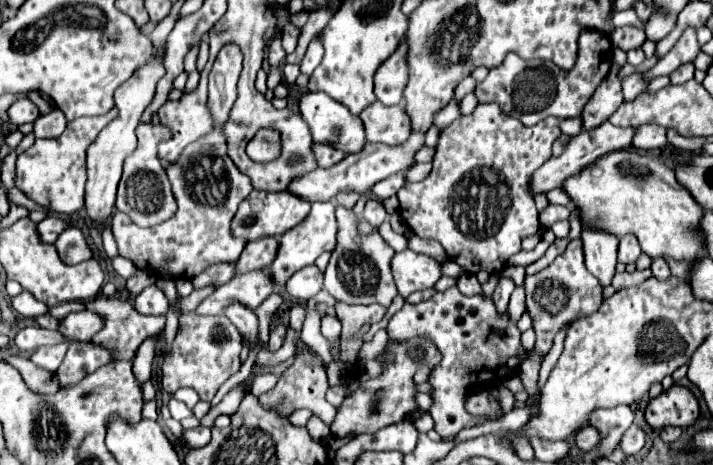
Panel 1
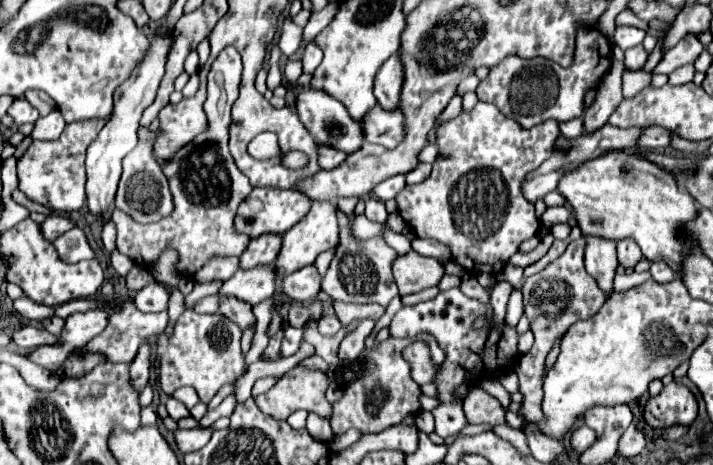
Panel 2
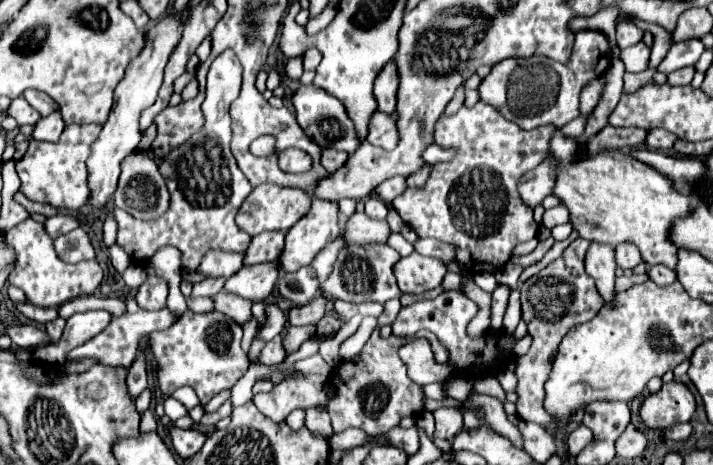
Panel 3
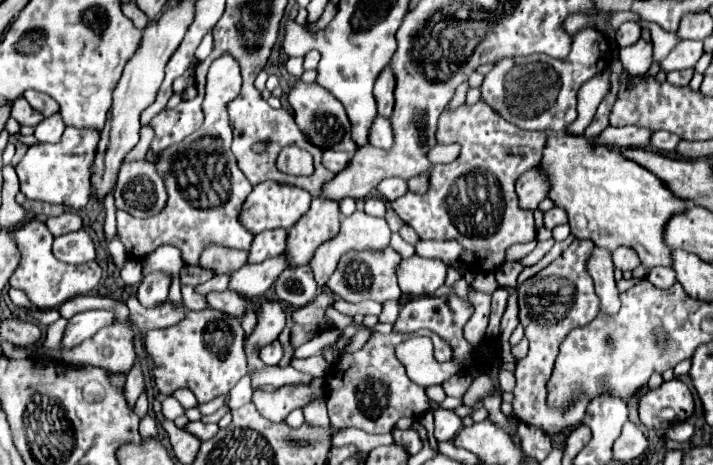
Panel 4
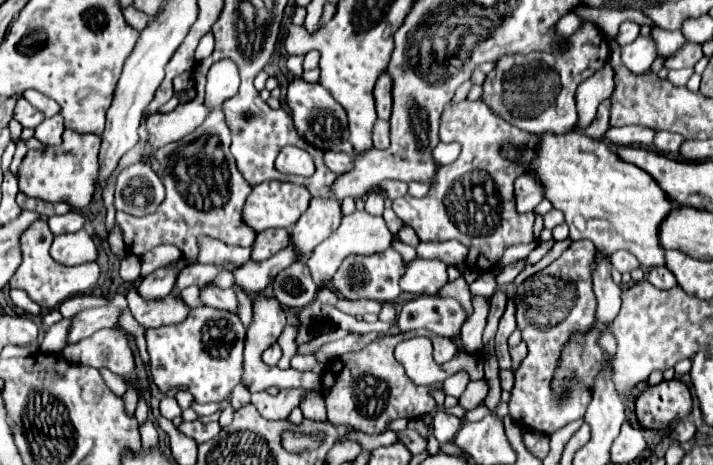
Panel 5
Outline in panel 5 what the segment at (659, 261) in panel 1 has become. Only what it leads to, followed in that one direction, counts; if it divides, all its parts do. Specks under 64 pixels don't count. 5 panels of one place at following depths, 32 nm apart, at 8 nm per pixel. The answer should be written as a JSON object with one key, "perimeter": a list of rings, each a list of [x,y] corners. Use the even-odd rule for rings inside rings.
{"perimeter":[[[658,266],[658,268],[650,270],[648,282],[654,284],[656,288],[660,288],[660,290],[668,290],[668,288],[672,288],[676,284],[676,278],[672,278],[672,272],[668,272],[668,268]]]}

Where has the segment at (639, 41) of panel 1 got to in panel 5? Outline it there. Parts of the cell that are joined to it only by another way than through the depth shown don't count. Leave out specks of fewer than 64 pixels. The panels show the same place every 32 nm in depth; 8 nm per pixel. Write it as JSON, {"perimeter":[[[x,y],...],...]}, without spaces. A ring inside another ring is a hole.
{"perimeter":[[[624,22],[620,26],[620,32],[616,34],[616,42],[620,42],[620,46],[626,46],[632,40],[636,40],[638,34],[640,34],[640,26],[636,22]]]}

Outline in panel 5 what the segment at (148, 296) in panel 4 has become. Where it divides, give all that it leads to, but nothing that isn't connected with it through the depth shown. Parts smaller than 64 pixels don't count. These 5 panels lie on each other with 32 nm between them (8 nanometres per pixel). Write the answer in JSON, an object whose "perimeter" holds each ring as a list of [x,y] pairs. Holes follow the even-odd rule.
{"perimeter":[[[180,258],[180,262],[176,266],[160,268],[156,272],[148,274],[146,278],[142,278],[142,282],[138,286],[140,296],[144,296],[144,300],[162,300],[162,296],[168,296],[176,276],[180,274],[180,270],[184,266],[188,266],[188,262],[184,258]]]}

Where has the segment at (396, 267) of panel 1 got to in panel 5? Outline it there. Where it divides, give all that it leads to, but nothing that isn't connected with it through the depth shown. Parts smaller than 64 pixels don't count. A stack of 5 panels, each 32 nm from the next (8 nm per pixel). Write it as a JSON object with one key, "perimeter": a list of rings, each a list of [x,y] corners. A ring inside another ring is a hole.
{"perimeter":[[[414,258],[404,268],[404,274],[400,278],[400,288],[402,292],[414,296],[422,296],[422,294],[434,296],[446,282],[448,282],[448,274],[444,262]]]}

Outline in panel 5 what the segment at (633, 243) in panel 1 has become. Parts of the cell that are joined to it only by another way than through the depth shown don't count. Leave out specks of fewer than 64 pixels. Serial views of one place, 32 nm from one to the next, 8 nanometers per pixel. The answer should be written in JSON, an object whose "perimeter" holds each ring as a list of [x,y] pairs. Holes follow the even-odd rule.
{"perimeter":[[[616,250],[614,254],[610,254],[610,262],[616,270],[620,270],[622,274],[624,272],[632,272],[634,268],[640,266],[640,262],[636,260],[636,256],[632,256],[628,250]]]}

